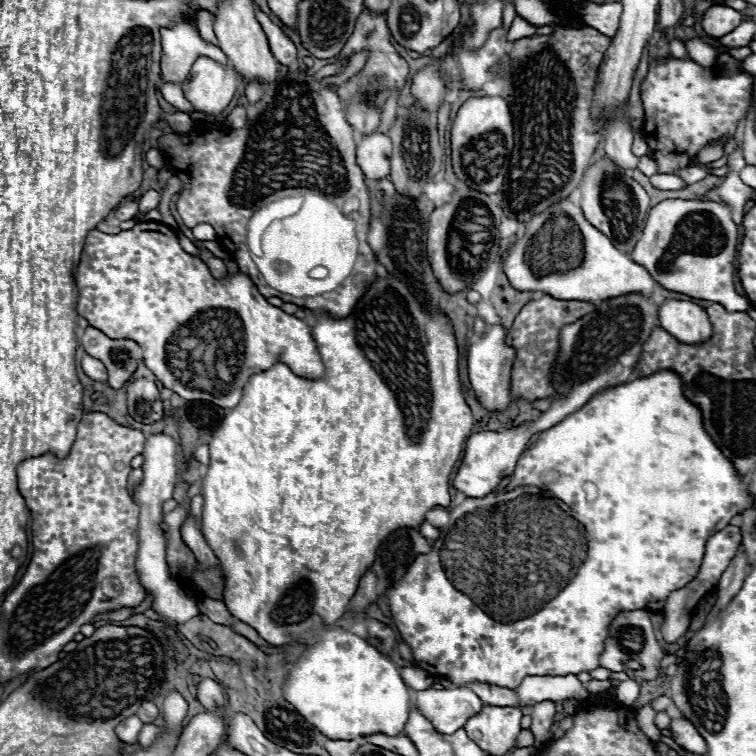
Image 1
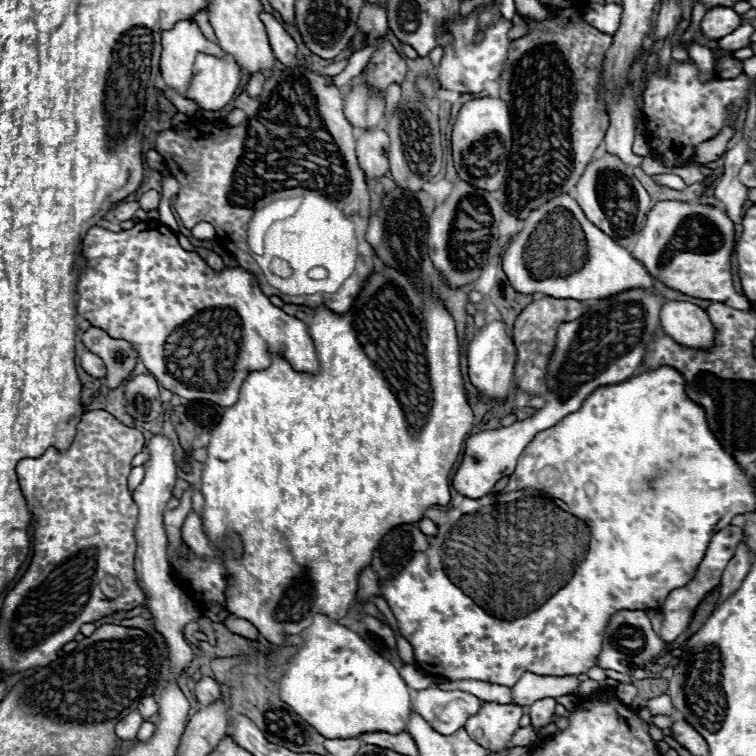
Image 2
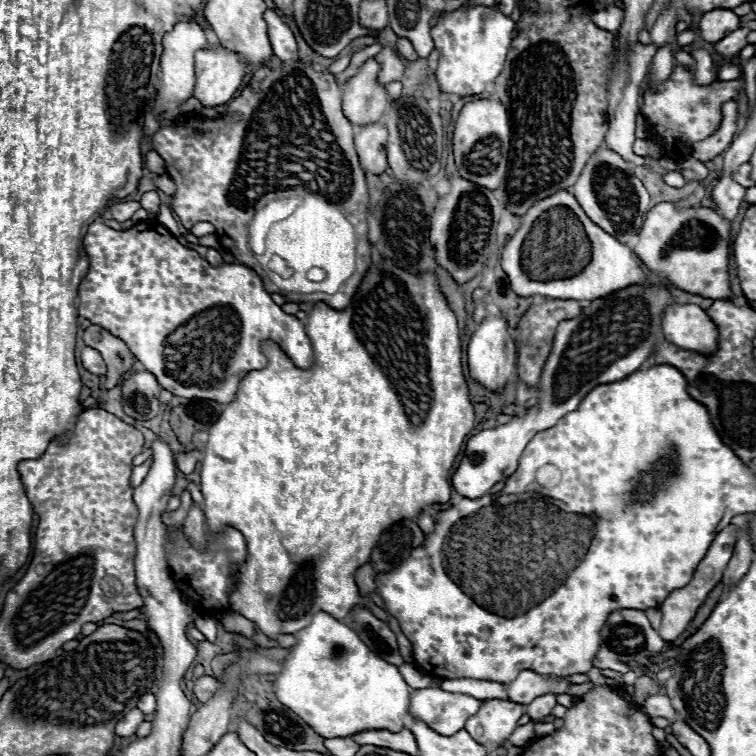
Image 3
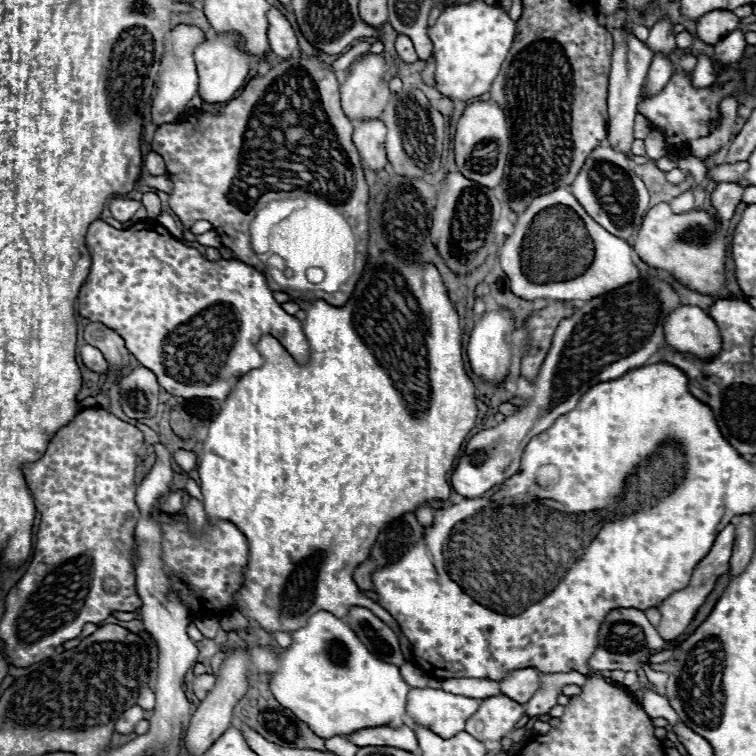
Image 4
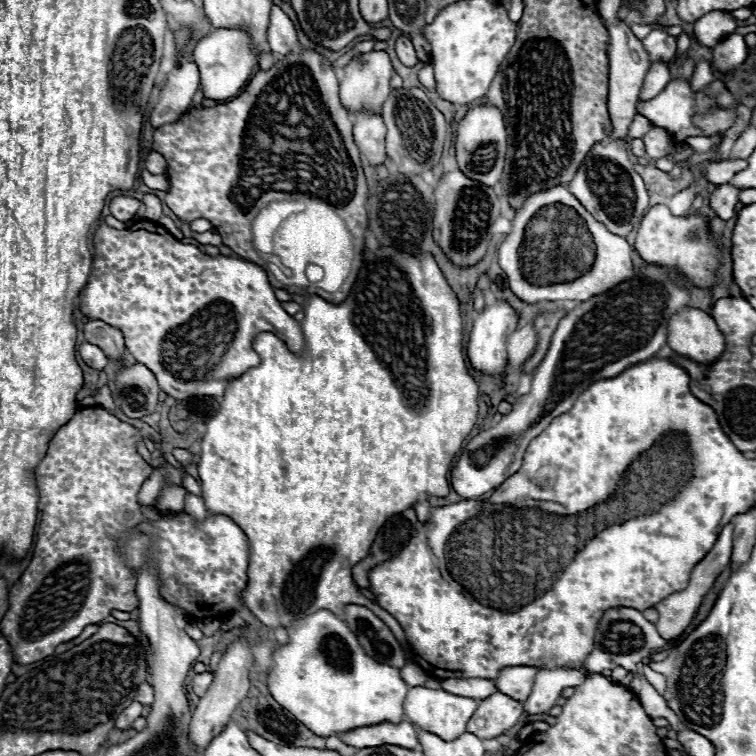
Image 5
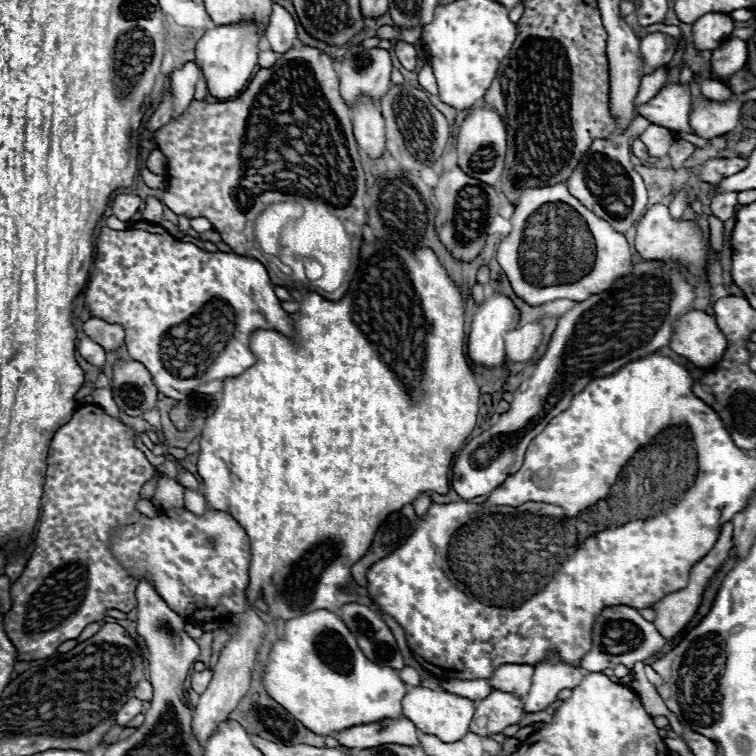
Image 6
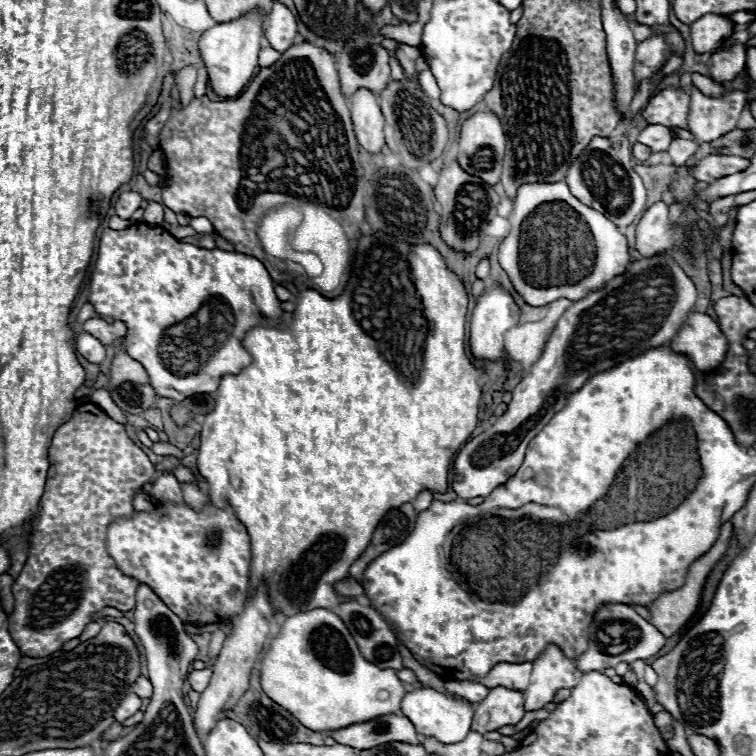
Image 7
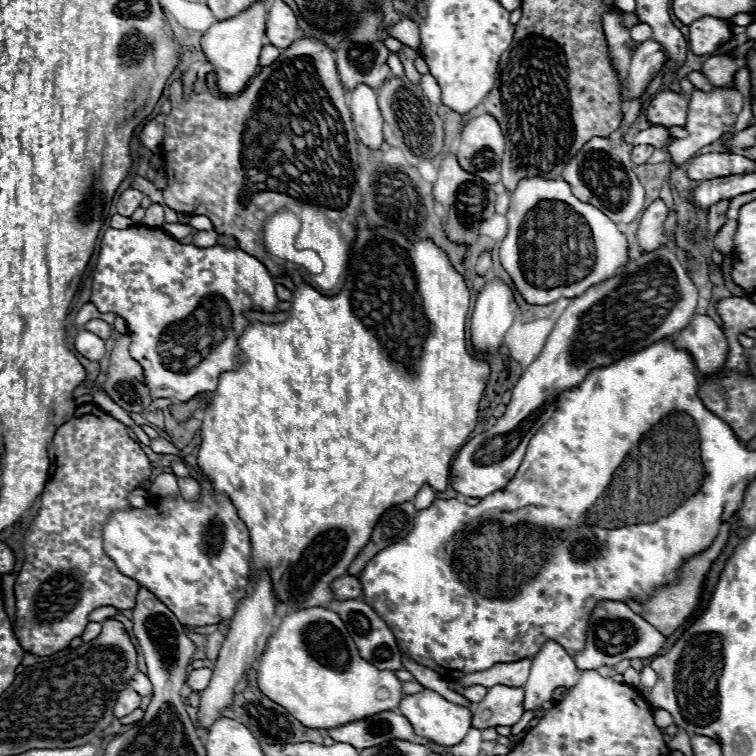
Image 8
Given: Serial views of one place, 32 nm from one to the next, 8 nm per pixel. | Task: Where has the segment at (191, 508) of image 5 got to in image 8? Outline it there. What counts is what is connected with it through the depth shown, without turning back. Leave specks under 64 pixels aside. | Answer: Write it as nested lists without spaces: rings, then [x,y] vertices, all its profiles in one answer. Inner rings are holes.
[[[180,478],[178,486],[186,500],[200,500],[200,484],[194,478]]]

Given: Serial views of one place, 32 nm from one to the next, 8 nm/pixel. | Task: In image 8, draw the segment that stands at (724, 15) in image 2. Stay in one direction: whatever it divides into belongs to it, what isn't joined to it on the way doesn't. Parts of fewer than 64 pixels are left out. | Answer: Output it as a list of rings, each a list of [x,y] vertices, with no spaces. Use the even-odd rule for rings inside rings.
[[[704,16],[690,24],[690,46],[698,56],[714,54],[724,42],[730,40],[730,36],[730,22],[716,16]]]

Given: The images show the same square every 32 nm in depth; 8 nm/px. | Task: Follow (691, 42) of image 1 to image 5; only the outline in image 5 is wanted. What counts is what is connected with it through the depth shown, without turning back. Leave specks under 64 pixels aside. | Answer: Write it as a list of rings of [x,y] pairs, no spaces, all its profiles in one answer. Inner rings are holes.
[[[702,58],[702,60],[696,64],[696,70],[694,70],[692,78],[690,78],[690,86],[692,86],[692,90],[698,92],[698,90],[702,90],[706,84],[710,84],[710,82],[714,82],[714,80],[716,80],[716,72],[714,72],[714,68],[710,66],[708,60]]]

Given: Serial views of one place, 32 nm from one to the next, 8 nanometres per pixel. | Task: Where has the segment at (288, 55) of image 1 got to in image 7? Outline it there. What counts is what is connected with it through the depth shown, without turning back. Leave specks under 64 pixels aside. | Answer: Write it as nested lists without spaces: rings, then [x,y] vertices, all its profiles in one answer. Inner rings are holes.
[[[274,2],[272,12],[268,14],[268,20],[264,26],[264,36],[268,38],[270,46],[278,52],[286,52],[300,38],[298,28],[296,28],[296,18],[280,2]]]

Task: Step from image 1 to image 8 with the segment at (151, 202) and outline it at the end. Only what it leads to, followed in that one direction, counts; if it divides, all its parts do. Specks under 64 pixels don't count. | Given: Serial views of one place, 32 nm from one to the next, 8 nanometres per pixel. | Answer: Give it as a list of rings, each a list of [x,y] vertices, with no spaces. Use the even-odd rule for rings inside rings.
[[[150,204],[146,208],[146,214],[144,214],[144,220],[142,224],[146,226],[152,226],[152,228],[158,228],[164,224],[164,208],[160,204]]]

